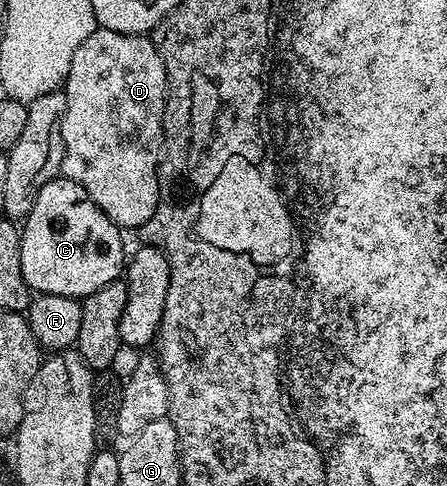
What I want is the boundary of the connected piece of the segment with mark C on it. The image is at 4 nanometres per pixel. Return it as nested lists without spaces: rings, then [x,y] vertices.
[[[59,176],[44,184],[21,231],[20,268],[31,291],[38,294],[81,300],[123,273],[123,231],[72,180]]]

